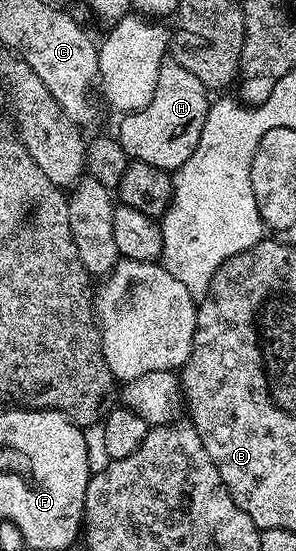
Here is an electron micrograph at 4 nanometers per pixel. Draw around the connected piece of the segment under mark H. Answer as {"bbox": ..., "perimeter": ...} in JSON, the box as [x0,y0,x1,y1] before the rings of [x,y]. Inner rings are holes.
{"bbox":[116,61,211,173],"perimeter":[[[167,61],[160,69],[152,101],[148,101],[144,109],[121,116],[122,124],[116,132],[118,144],[131,160],[144,165],[156,165],[156,169],[173,173],[184,165],[184,161],[188,161],[188,157],[192,157],[200,141],[200,133],[204,129],[211,102],[206,86],[196,77],[192,77],[192,73],[184,69],[184,65]]]}

